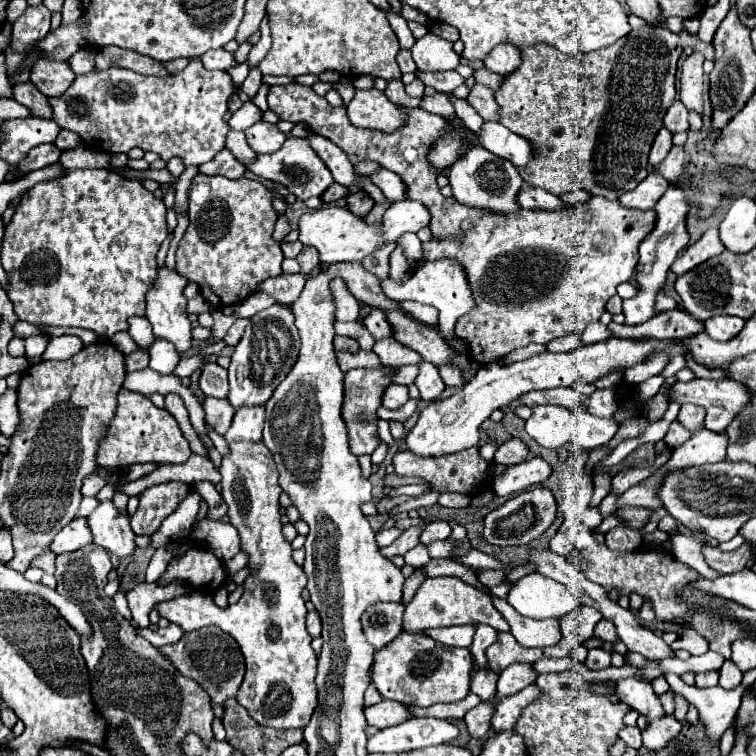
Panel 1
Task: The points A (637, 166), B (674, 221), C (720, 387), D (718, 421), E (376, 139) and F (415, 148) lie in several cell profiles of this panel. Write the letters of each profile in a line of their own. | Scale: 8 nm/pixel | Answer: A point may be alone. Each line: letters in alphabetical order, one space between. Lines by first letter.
A
B
C D
E F

